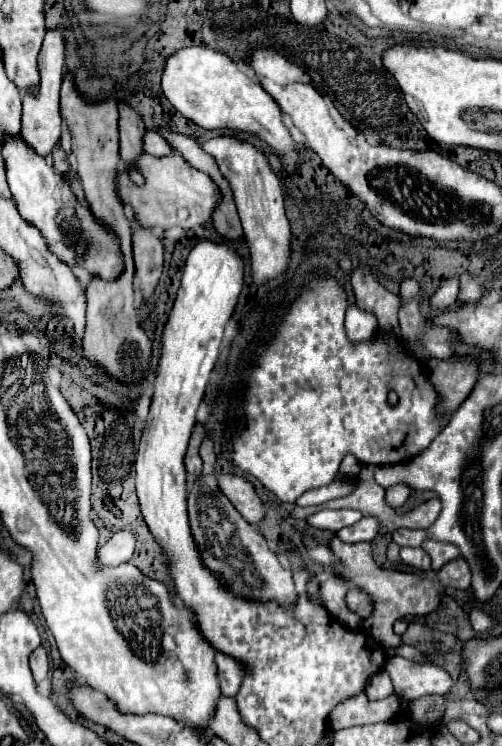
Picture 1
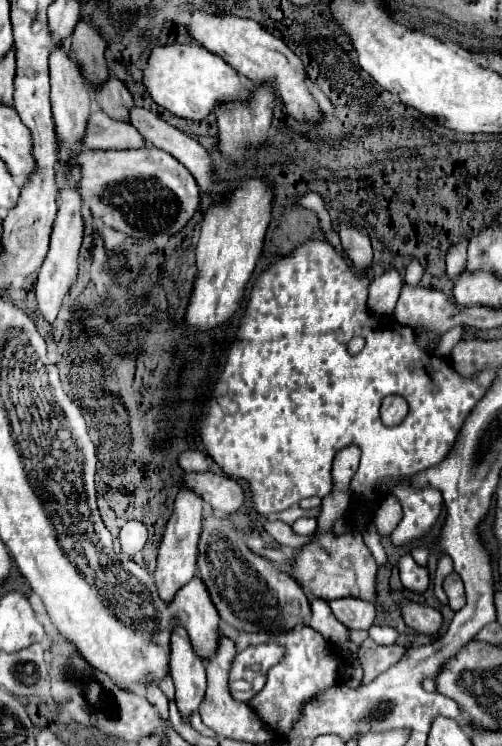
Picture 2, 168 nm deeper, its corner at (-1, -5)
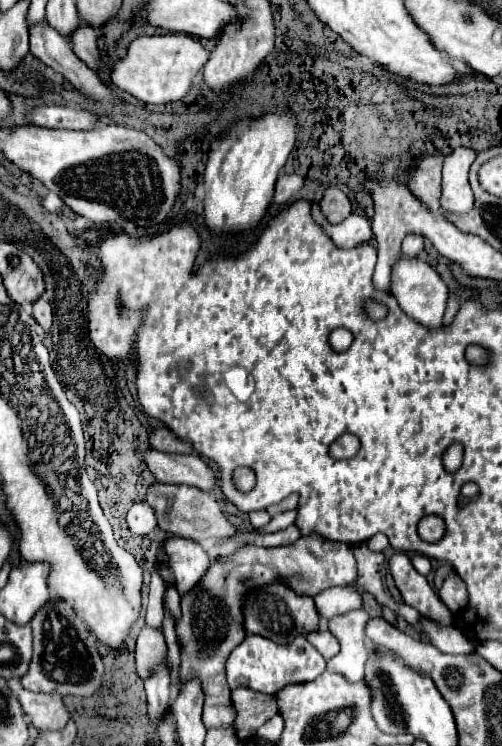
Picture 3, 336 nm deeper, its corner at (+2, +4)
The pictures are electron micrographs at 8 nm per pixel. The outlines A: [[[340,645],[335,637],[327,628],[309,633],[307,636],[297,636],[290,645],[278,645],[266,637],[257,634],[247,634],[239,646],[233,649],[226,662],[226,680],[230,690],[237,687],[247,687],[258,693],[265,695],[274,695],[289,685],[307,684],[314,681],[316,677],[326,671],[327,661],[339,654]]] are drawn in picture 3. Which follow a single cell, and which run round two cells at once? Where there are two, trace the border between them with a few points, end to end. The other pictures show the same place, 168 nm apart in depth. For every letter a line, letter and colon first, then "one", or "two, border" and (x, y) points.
A: two, border (306, 636), (305, 638), (327, 660)

